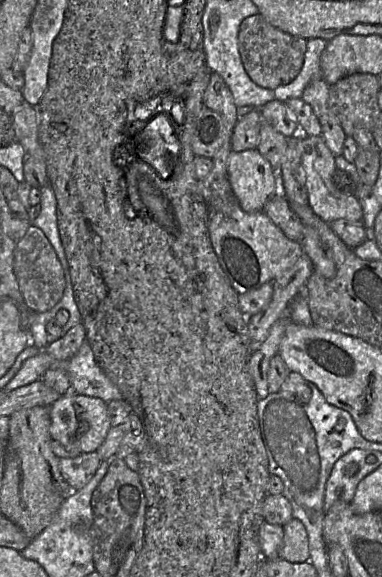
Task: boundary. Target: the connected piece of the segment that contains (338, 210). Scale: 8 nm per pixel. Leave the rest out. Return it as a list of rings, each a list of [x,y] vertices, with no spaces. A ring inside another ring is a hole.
[[[302,136],[301,162],[309,206],[320,219],[327,223],[338,219],[351,222],[362,221],[363,211],[359,199],[355,194],[345,194],[339,191],[333,183],[333,175],[337,170],[336,156],[330,151],[322,136]]]

